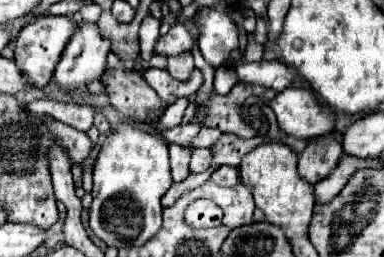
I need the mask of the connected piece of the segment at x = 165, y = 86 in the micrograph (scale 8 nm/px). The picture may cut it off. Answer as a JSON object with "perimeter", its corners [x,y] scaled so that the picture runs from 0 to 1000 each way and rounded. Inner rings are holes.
{"perimeter":[[[414,265],[378,272],[372,304],[414,366],[414,381],[430,405],[451,405],[471,374],[482,374],[482,381],[503,374],[518,350],[518,335],[529,327],[529,288],[518,272],[503,272],[503,288],[487,319],[456,319],[456,304],[445,304],[435,288],[435,272],[414,272]]]}

